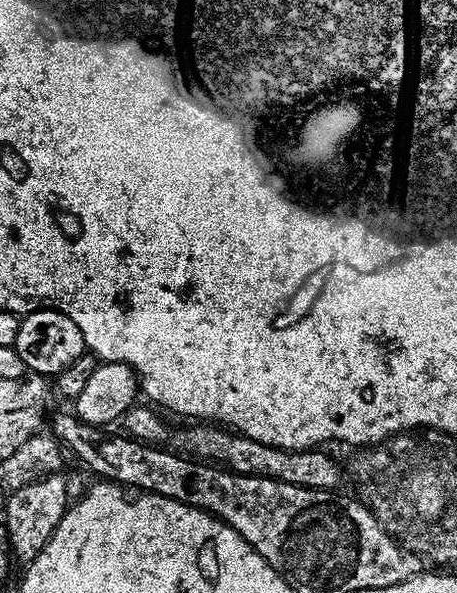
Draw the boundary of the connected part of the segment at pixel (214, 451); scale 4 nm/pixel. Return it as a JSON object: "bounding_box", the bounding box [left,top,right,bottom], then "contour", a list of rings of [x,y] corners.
{"bounding_box":[169,423,345,490],"contour":[[[195,423],[189,429],[172,430],[169,445],[176,452],[188,453],[200,460],[225,466],[234,474],[265,476],[285,481],[287,484],[297,484],[299,487],[336,490],[341,479],[345,477],[340,462],[338,465],[321,449],[282,450],[211,423]]]}

